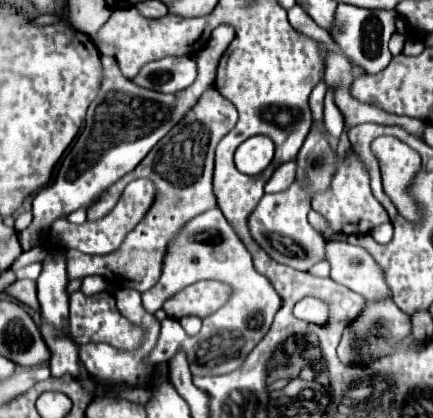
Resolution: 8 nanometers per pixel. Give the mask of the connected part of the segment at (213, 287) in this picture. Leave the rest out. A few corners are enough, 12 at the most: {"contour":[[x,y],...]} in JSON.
{"contour":[[220,281],[196,282],[166,301],[174,319],[202,319],[230,295]]}

